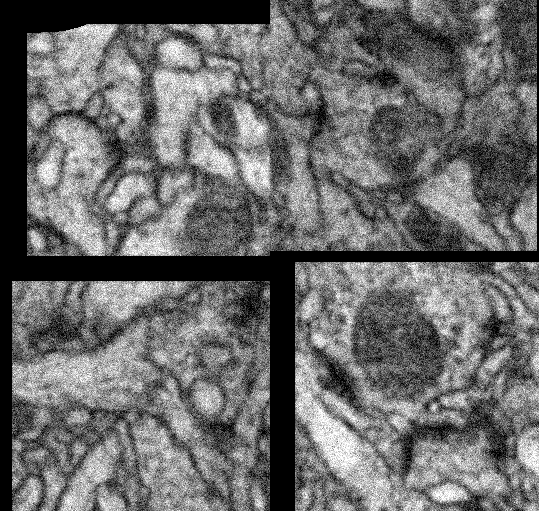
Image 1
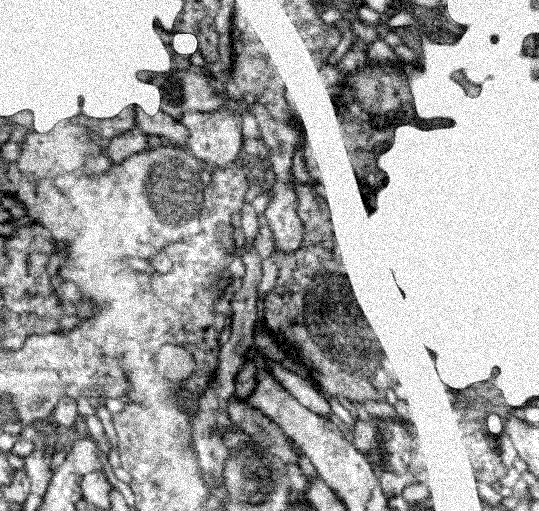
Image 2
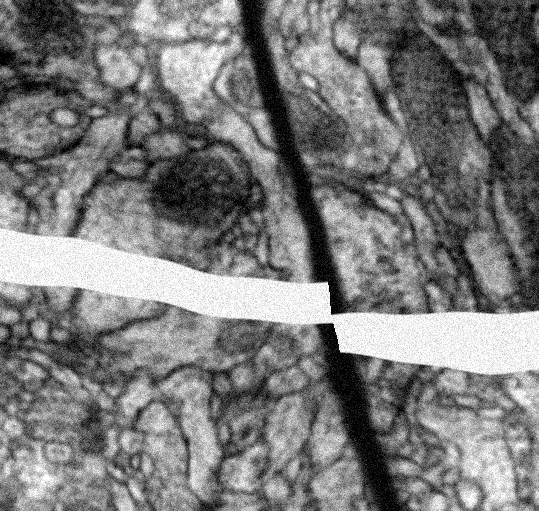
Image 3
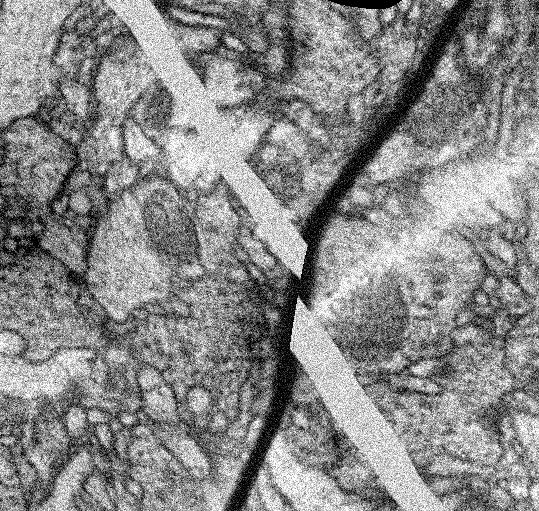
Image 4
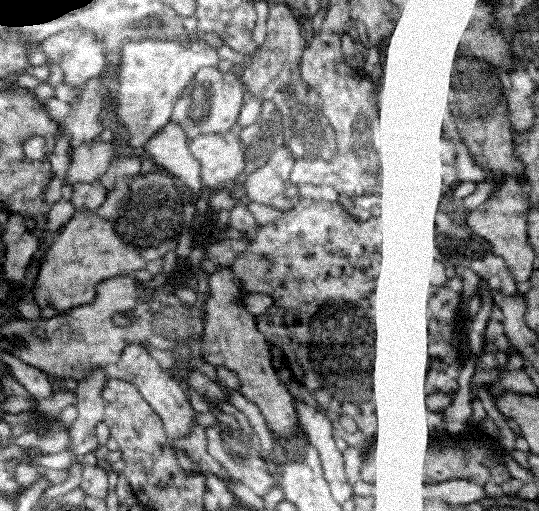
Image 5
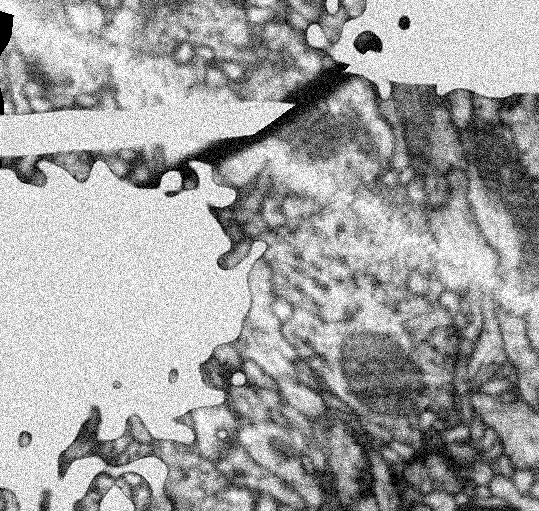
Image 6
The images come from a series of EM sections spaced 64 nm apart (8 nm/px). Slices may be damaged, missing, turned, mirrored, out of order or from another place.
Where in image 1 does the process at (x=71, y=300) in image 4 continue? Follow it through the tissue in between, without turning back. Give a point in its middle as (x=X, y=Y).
(x=36, y=320)

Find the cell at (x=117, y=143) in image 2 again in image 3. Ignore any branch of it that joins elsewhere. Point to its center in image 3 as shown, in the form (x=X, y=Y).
(x=166, y=145)

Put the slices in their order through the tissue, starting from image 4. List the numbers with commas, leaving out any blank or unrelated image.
4, 2, 1, 5, 6, 3

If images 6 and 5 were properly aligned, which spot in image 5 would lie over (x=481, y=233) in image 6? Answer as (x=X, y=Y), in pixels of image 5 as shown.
(x=526, y=239)

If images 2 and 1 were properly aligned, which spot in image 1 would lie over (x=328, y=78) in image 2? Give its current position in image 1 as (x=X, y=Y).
(x=311, y=94)

